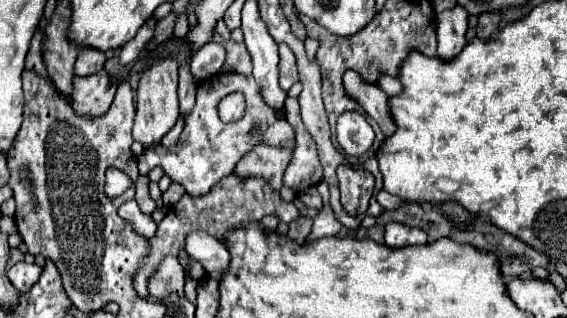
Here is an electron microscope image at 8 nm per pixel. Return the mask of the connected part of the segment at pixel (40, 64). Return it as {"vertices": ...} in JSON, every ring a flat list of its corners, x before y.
{"vertices":[[38,28,30,42,30,48,25,59,25,69,36,71,52,84,52,81,48,78,48,73,46,72,45,64,42,60,42,39,43,34]]}

